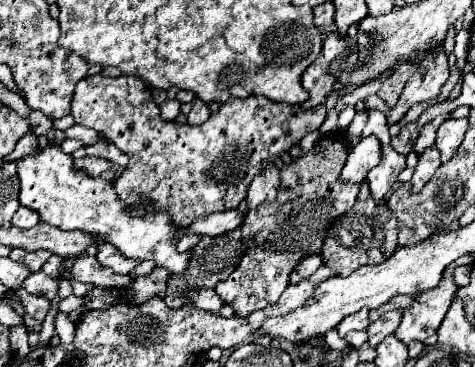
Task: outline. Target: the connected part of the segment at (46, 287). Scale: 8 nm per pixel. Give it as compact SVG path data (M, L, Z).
M43 271L31 273L31 275L23 281L23 287L25 287L27 293L45 293L45 297L47 297L49 301L53 301L55 295L57 295L57 281L51 279L51 277L47 277Z

